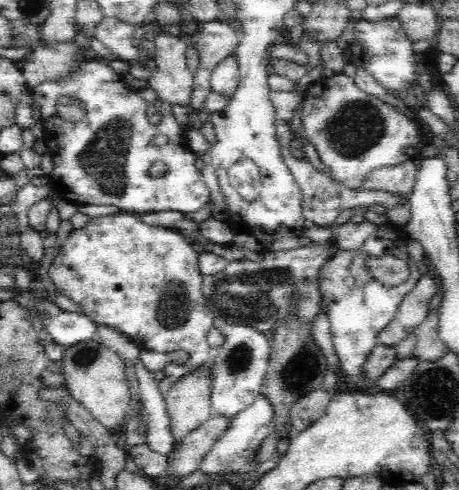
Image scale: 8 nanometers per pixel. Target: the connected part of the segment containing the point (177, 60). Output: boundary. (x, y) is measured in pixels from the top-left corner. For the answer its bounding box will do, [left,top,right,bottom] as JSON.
[148,30,194,111]

